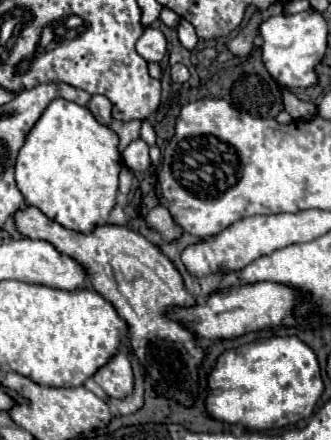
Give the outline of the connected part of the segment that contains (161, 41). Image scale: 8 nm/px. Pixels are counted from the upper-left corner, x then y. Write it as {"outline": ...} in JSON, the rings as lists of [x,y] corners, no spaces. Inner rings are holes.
{"outline":[[[148,28],[136,42],[136,50],[146,62],[160,62],[166,54],[166,38],[160,30]]]}

